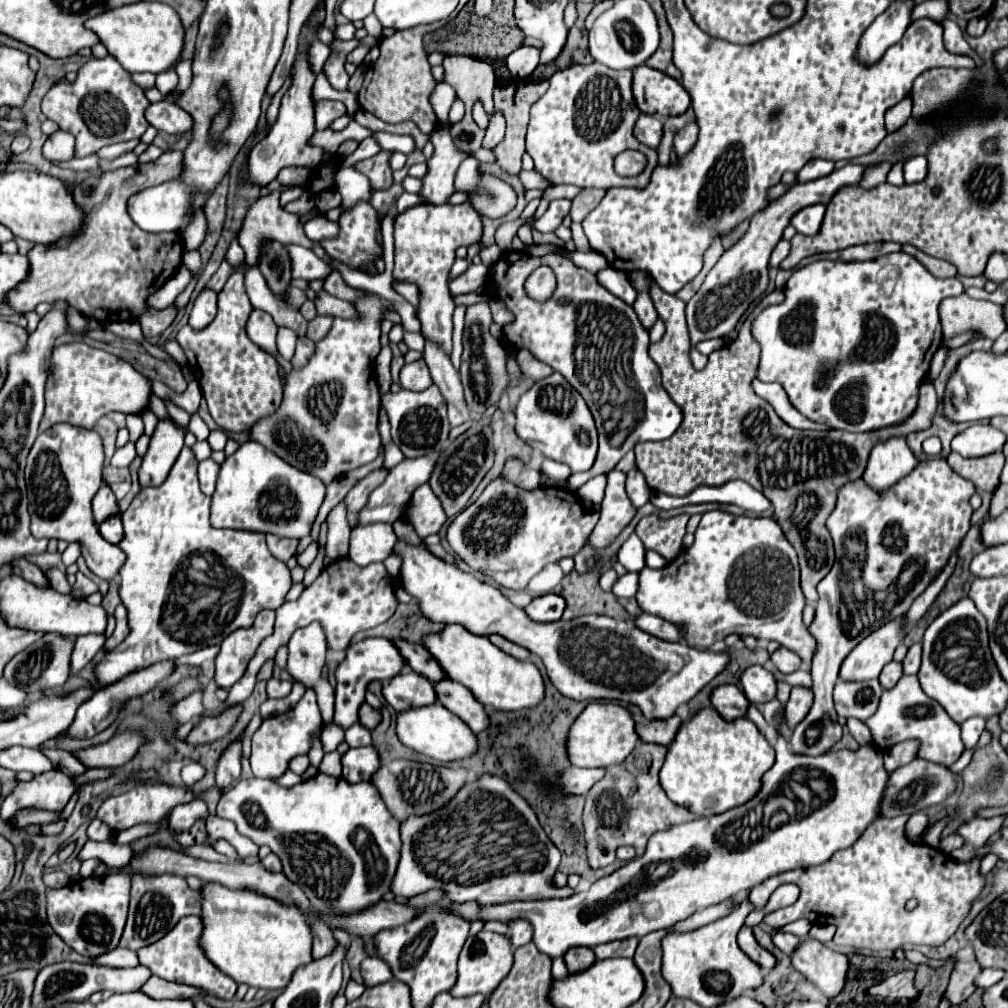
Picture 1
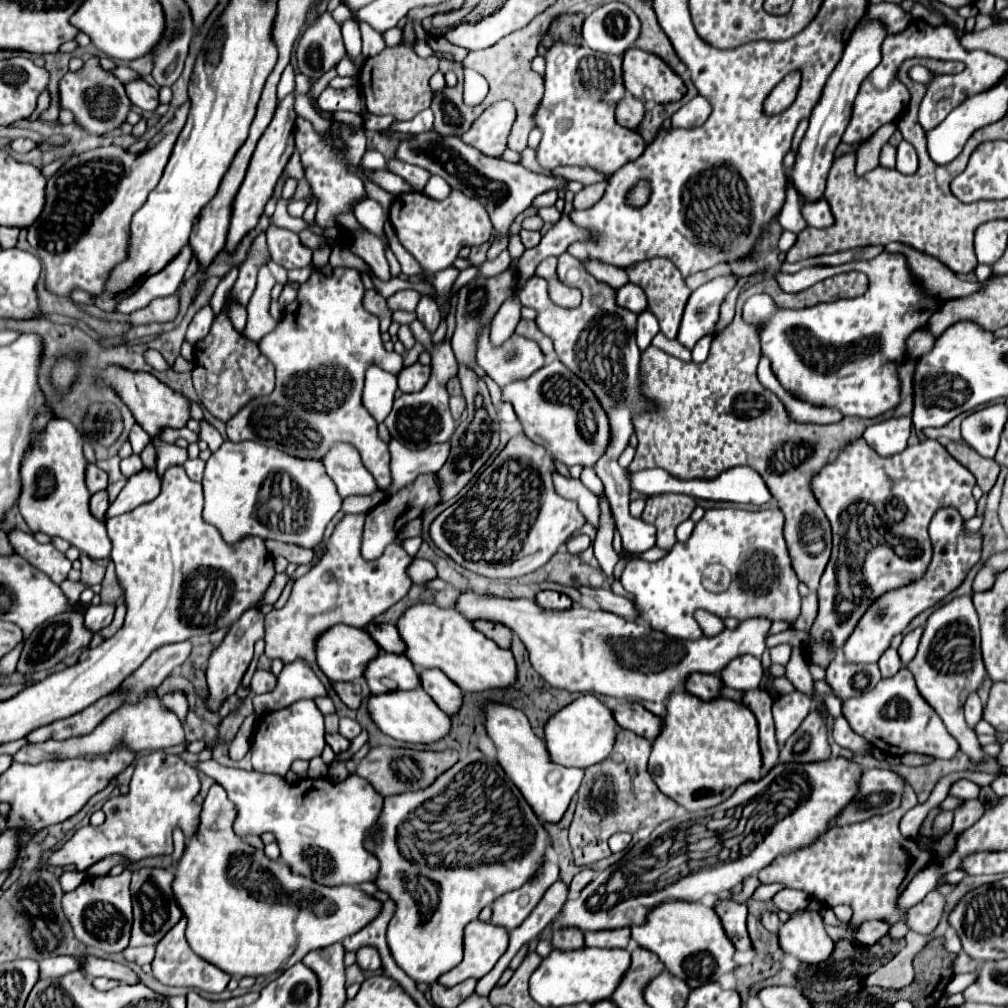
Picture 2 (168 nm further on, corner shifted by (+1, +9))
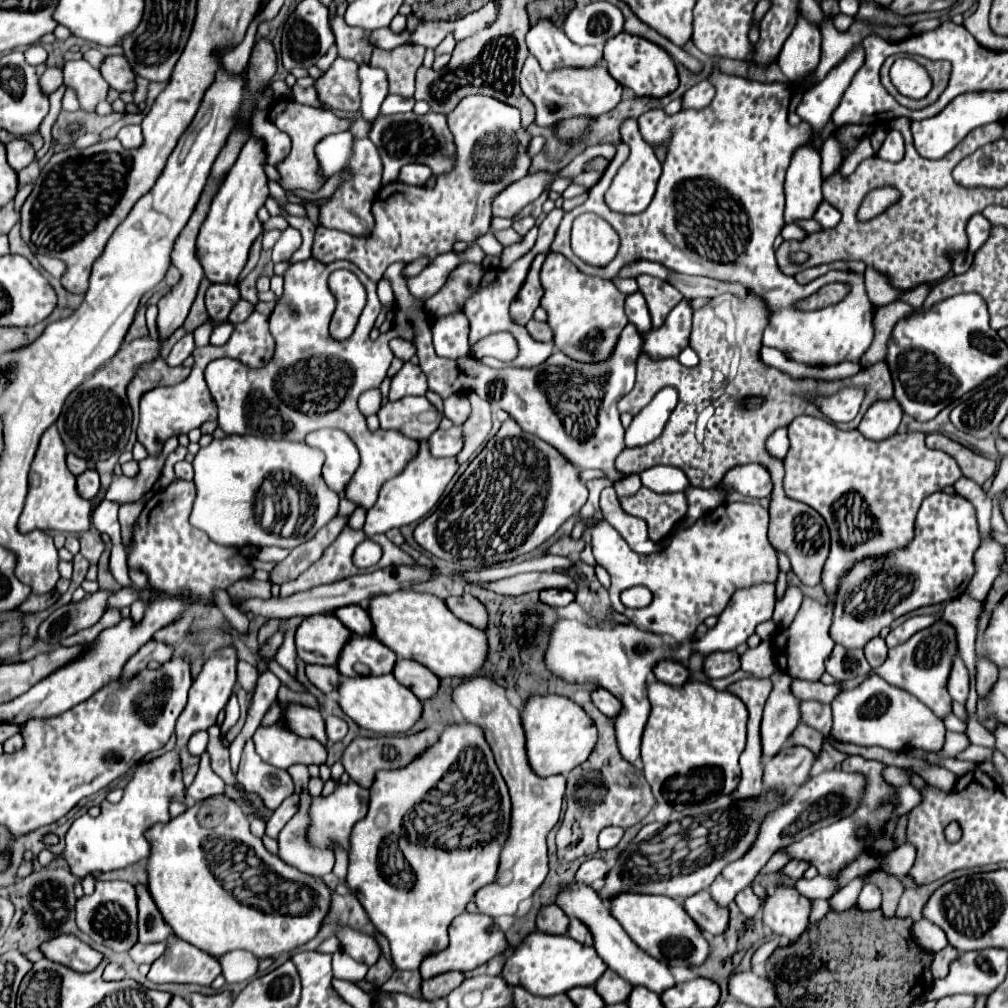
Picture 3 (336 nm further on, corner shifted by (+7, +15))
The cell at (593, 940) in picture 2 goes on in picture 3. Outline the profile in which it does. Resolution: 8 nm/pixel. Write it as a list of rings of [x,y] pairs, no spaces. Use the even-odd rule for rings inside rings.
[[[570,918],[570,926],[568,926],[568,936],[574,938],[576,942],[584,944],[584,946],[592,946],[592,936],[590,936],[590,930],[580,922],[580,920],[574,920]]]

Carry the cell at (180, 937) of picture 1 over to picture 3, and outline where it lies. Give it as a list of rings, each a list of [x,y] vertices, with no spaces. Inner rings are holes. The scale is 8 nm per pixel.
[[[170,936],[168,942],[170,948],[152,964],[148,980],[210,986],[212,980],[220,974],[218,960],[214,956],[198,950],[188,942],[182,942],[176,936]]]

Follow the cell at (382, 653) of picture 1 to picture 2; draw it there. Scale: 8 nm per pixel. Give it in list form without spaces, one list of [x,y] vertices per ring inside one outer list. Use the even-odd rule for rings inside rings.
[[[338,624],[332,626],[330,630],[326,630],[320,638],[318,638],[318,650],[316,650],[316,660],[318,666],[322,668],[322,672],[332,680],[332,682],[354,682],[358,678],[364,676],[368,664],[378,658],[380,654],[380,646],[376,644],[376,640],[372,640],[372,636],[366,630],[358,630],[354,626],[346,626],[346,624]]]

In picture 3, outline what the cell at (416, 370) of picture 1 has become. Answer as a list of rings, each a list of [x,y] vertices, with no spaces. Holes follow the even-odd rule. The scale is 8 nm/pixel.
[[[406,362],[402,370],[392,378],[388,400],[400,400],[404,396],[424,396],[426,390],[426,376],[420,370],[420,366]]]

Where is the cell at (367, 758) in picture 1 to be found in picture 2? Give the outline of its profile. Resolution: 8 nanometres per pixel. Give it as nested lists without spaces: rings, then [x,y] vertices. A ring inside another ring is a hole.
[[[326,734],[326,742],[332,746],[332,750],[334,750],[336,754],[346,752],[346,750],[350,748],[350,740],[346,740],[346,738],[340,736],[340,734]]]

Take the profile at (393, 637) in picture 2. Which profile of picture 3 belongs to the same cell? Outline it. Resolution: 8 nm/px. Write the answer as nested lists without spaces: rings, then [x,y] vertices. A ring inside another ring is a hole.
[[[342,606],[334,610],[334,616],[352,632],[352,634],[372,634],[368,612],[362,606]]]

